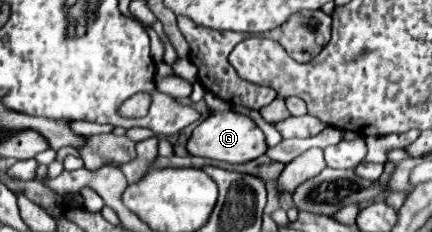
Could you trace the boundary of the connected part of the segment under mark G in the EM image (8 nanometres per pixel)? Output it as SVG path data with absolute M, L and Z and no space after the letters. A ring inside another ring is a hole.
M206 94L206 98L208 98L210 108L214 110L214 114L194 128L194 132L188 140L188 146L186 146L188 154L214 158L214 160L224 160L224 162L230 162L230 164L242 164L246 160L254 160L254 158L262 156L268 150L262 130L248 116L242 116L242 114L234 112L228 106L228 102L224 102L216 96Z

